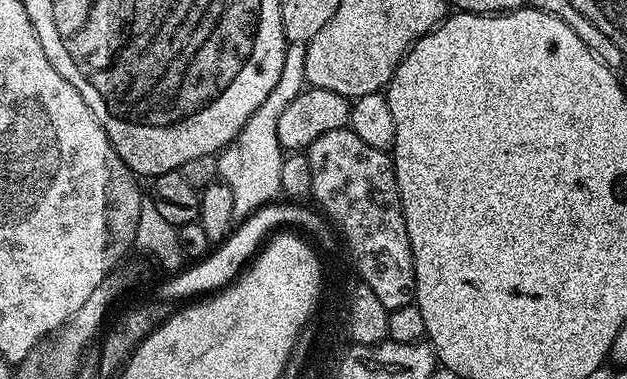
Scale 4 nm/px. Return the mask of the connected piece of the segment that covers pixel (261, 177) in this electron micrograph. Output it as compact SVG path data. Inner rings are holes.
M288 43L285 66L281 66L281 78L277 78L277 86L269 90L269 98L265 98L265 102L261 102L261 106L253 110L249 122L245 122L245 126L241 126L231 143L218 153L217 176L232 191L232 214L236 221L244 221L259 208L272 203L281 193L281 162L285 150L277 138L277 118L281 118L281 110L285 110L285 106L293 102L293 98L297 98L307 84L306 53L306 44Z

